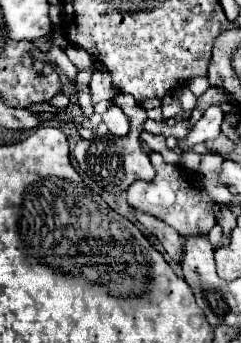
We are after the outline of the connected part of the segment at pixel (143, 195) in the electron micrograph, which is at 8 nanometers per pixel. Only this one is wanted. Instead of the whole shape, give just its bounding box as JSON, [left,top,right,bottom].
[127,153,215,237]

